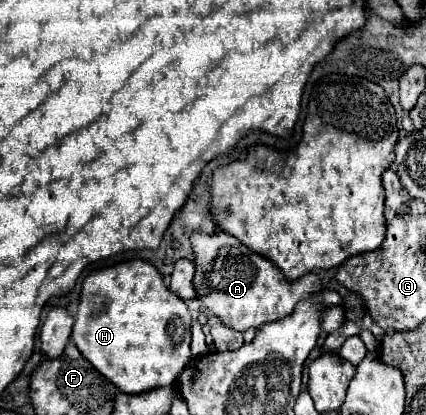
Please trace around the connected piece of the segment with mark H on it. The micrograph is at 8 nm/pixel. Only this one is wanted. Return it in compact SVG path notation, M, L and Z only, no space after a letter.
M124 260L124 262L118 262L118 264L110 264L110 266L102 266L98 270L94 270L92 274L86 276L84 284L82 284L82 292L80 292L80 304L78 304L78 314L76 314L76 324L74 324L74 330L72 330L72 340L74 344L78 346L78 350L82 352L82 356L86 360L90 360L90 364L102 372L110 382L114 382L122 392L126 394L140 394L140 392L148 392L148 390L154 390L154 388L160 388L160 386L170 386L176 378L178 372L182 372L182 368L192 360L192 354L190 354L190 324L192 324L192 316L190 316L190 310L186 308L184 300L174 296L174 292L170 292L164 282L162 282L162 274L158 272L156 266L152 266L150 262L146 260Z

